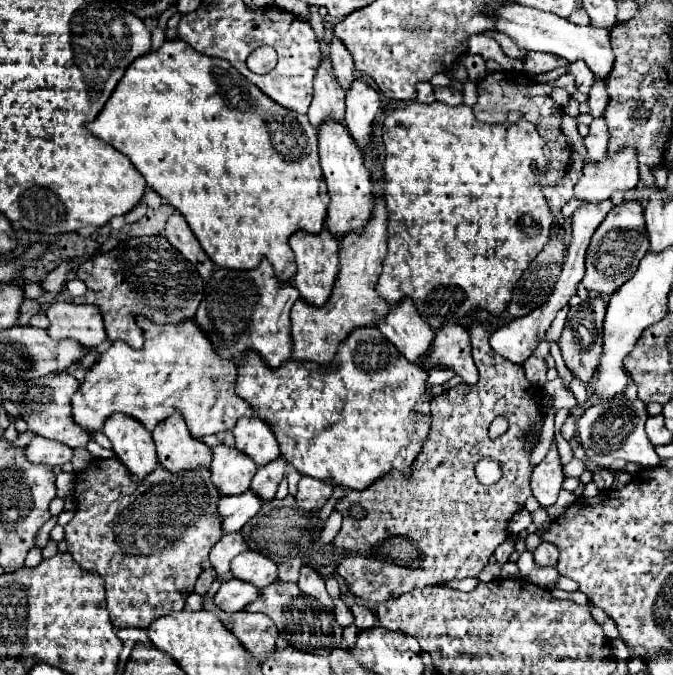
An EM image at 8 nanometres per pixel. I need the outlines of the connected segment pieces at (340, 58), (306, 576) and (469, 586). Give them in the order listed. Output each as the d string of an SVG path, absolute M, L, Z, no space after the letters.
M333 40L333 42L331 42L329 58L331 58L331 62L333 62L333 72L335 72L335 78L339 80L341 88L343 88L343 90L349 90L349 88L351 88L351 82L355 80L351 54L347 52L347 48L343 48L343 44L339 44L339 40Z
M303 566L303 568L301 568L297 586L299 586L299 590L301 590L303 594L317 598L319 602L323 602L323 606L327 606L329 610L333 610L333 600L331 600L331 596L329 596L327 590L325 590L325 582L321 580L321 576L319 576L311 566Z
M465 578L462 580L449 581L445 583L445 585L463 592L469 592L474 590L479 585L479 583L480 582L476 578Z

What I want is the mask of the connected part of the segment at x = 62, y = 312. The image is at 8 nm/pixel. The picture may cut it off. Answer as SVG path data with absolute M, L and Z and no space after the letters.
M53 302L45 314L51 322L47 332L53 340L71 338L79 342L79 346L91 350L107 338L101 312L93 304L77 306L71 302Z

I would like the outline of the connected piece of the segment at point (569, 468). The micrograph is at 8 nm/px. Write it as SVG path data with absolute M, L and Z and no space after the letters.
M571 458L565 466L563 466L563 474L569 478L579 478L585 472L585 464L577 458Z

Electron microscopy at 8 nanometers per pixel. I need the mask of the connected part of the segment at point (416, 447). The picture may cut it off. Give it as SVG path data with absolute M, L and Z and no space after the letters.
M357 328L351 332L339 354L341 366L287 360L287 364L275 370L267 368L259 356L247 356L239 366L235 392L269 424L279 442L281 456L303 476L329 482L331 486L365 490L383 478L385 472L399 470L401 474L411 474L411 464L431 430L429 402L425 398L427 372L419 364L411 364L377 328Z

